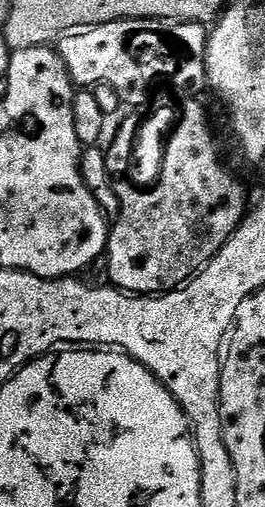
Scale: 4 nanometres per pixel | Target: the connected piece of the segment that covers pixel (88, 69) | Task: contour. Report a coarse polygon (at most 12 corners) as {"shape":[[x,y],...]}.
{"shape":[[111,21],[59,38],[73,86],[128,103],[205,88],[200,23]]}

